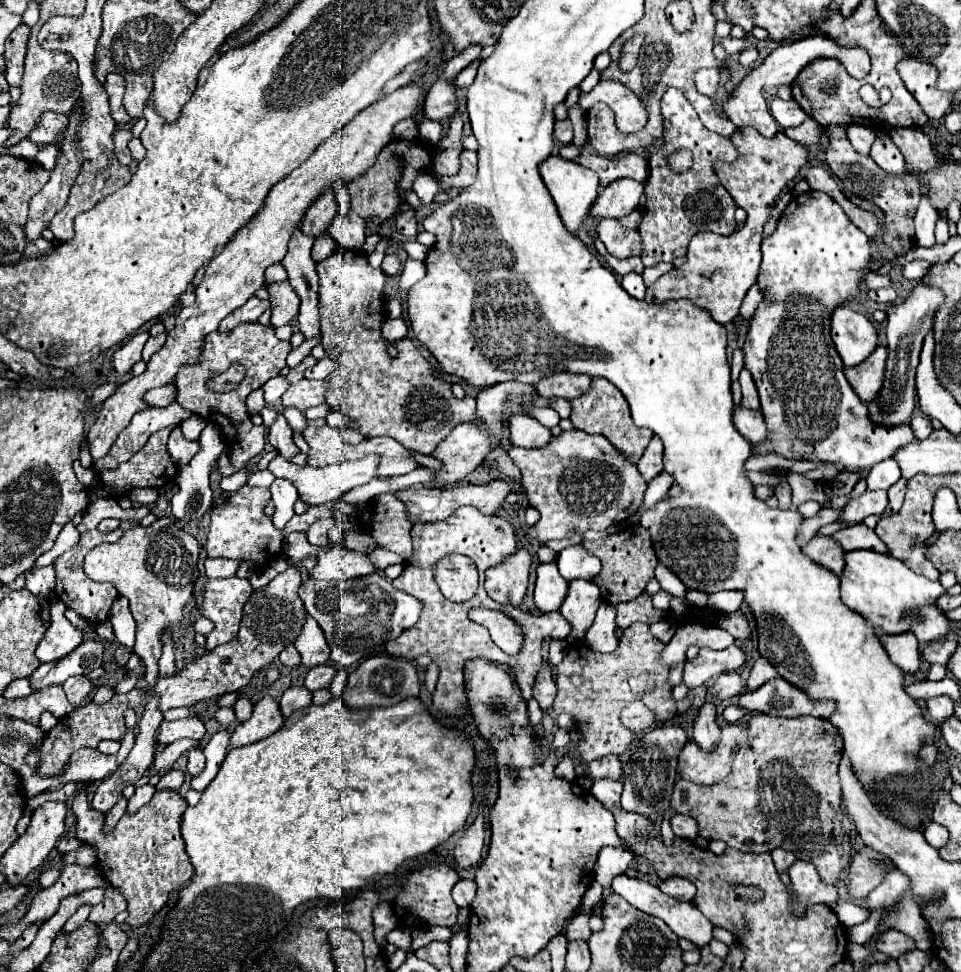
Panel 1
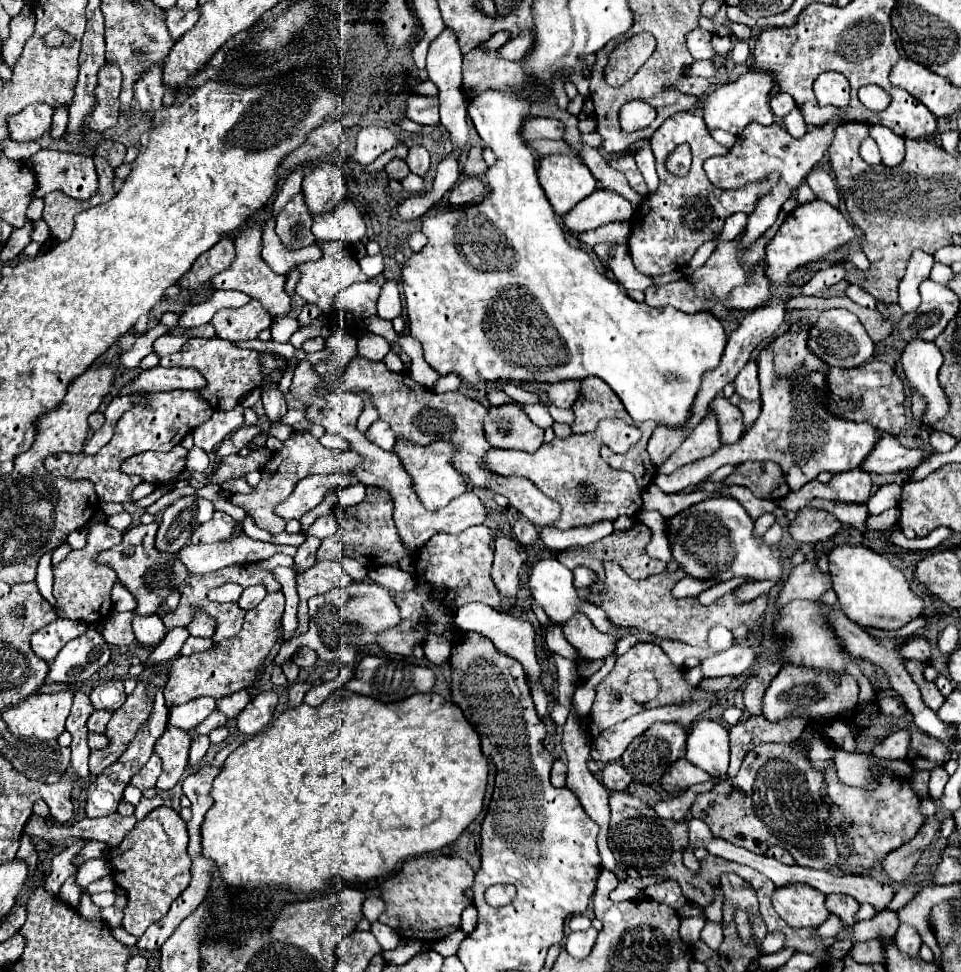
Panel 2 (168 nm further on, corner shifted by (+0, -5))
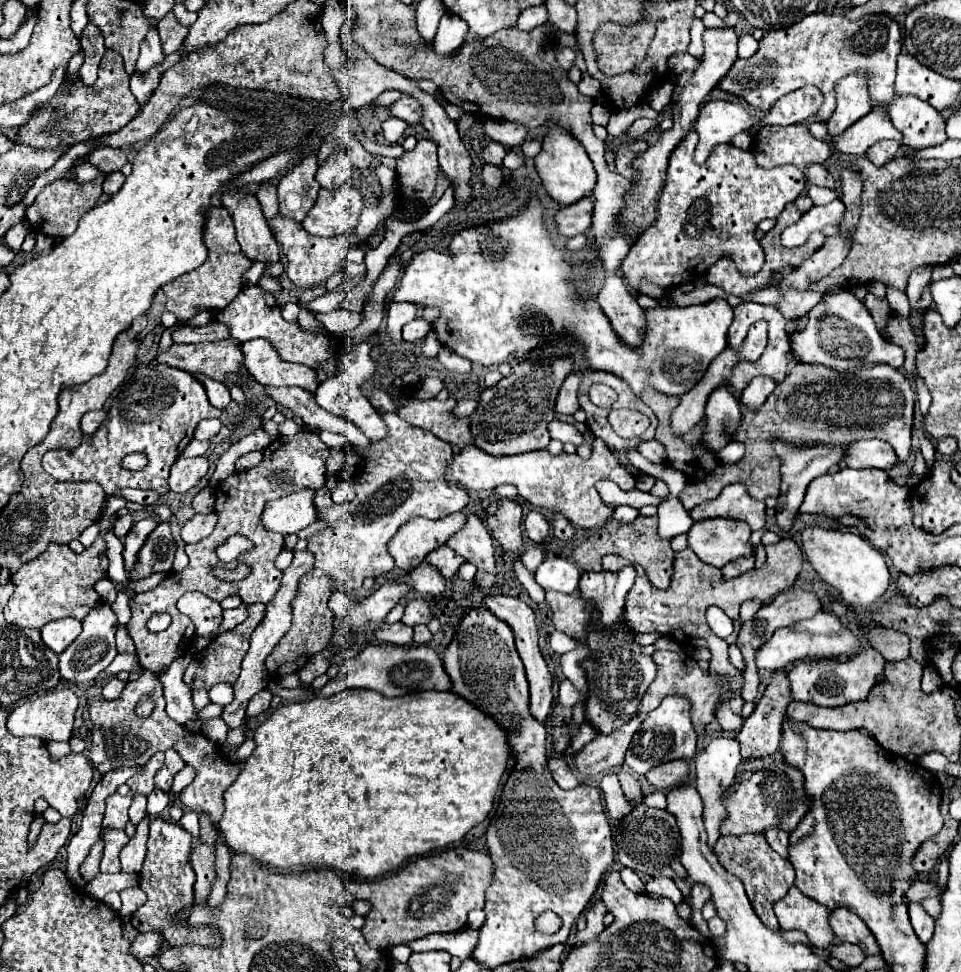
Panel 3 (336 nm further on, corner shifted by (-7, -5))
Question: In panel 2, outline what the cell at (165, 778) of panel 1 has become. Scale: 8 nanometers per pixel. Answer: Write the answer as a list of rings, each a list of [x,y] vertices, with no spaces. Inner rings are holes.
[[[157,794],[157,796],[153,796],[153,798],[141,798],[141,802],[139,802],[139,806],[135,808],[135,818],[137,820],[143,820],[151,810],[155,810],[157,806],[161,806],[163,804],[163,798]]]

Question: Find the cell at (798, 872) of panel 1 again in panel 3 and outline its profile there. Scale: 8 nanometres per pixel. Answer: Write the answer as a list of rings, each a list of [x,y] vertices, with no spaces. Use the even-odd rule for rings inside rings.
[[[796,886],[774,904],[774,914],[782,930],[804,932],[812,948],[828,948],[834,938],[828,926],[830,910],[812,898],[806,898]]]

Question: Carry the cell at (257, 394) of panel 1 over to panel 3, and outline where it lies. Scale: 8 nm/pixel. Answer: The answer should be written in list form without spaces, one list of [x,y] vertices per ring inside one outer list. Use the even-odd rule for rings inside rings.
[[[210,418],[210,420],[202,420],[200,424],[198,424],[198,428],[196,428],[196,434],[194,434],[194,438],[198,438],[198,440],[210,440],[210,438],[214,438],[218,432],[220,432],[220,420],[218,418]]]

